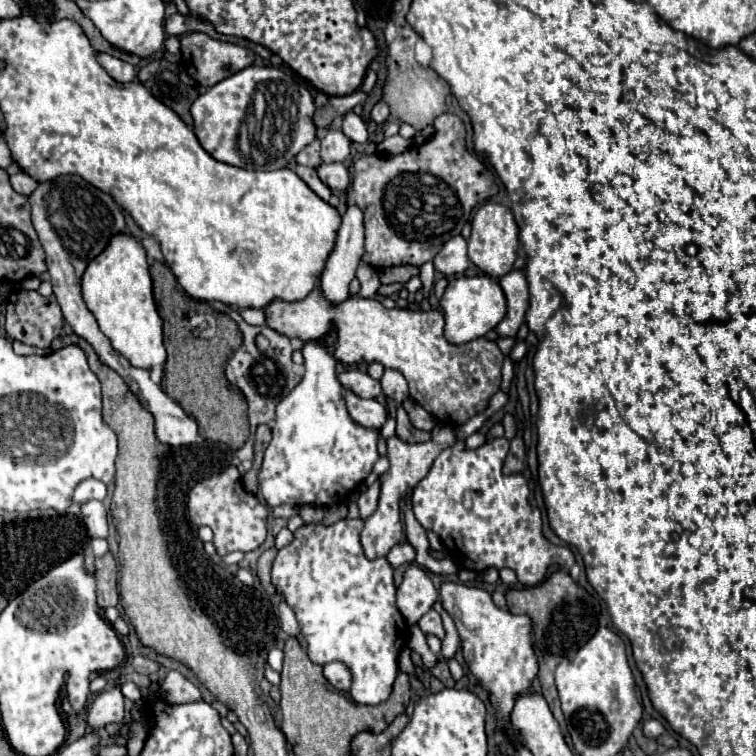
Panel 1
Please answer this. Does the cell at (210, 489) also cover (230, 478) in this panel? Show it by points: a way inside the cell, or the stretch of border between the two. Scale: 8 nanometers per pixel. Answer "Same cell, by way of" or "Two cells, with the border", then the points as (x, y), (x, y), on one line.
Same cell, by way of (219, 484)

